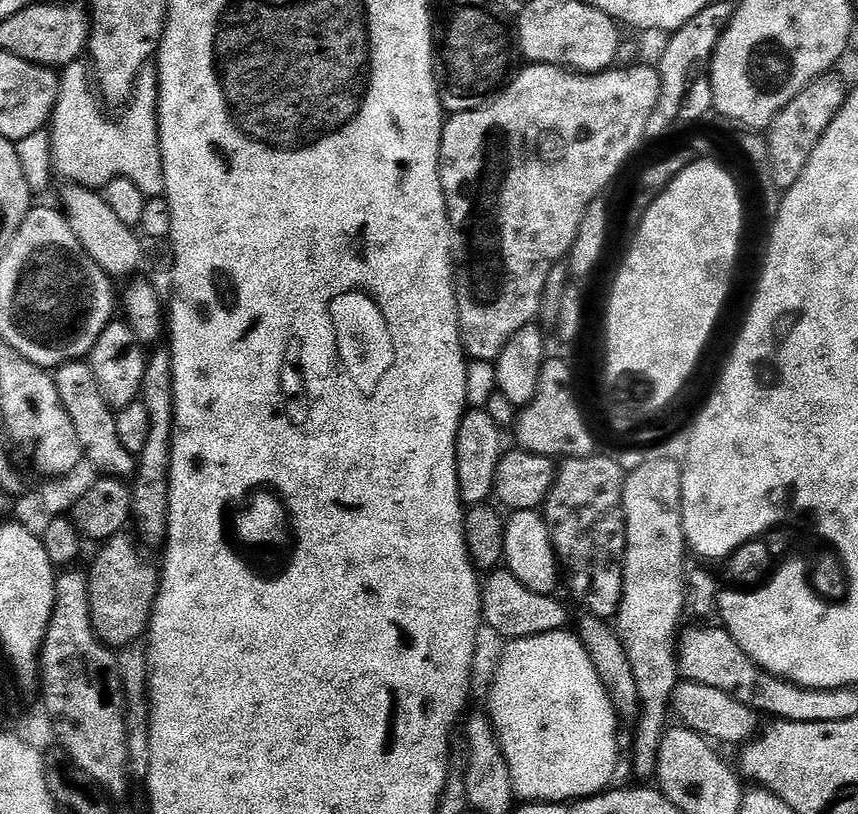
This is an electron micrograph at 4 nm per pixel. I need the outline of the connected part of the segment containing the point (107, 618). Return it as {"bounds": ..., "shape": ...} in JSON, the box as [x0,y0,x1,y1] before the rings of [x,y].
{"bounds":[87,534,160,650],"shape":[[[128,534],[111,536],[99,545],[100,553],[87,569],[90,586],[90,618],[97,638],[113,650],[139,641],[152,621],[156,596],[160,592],[160,572],[140,553],[141,545]]]}

